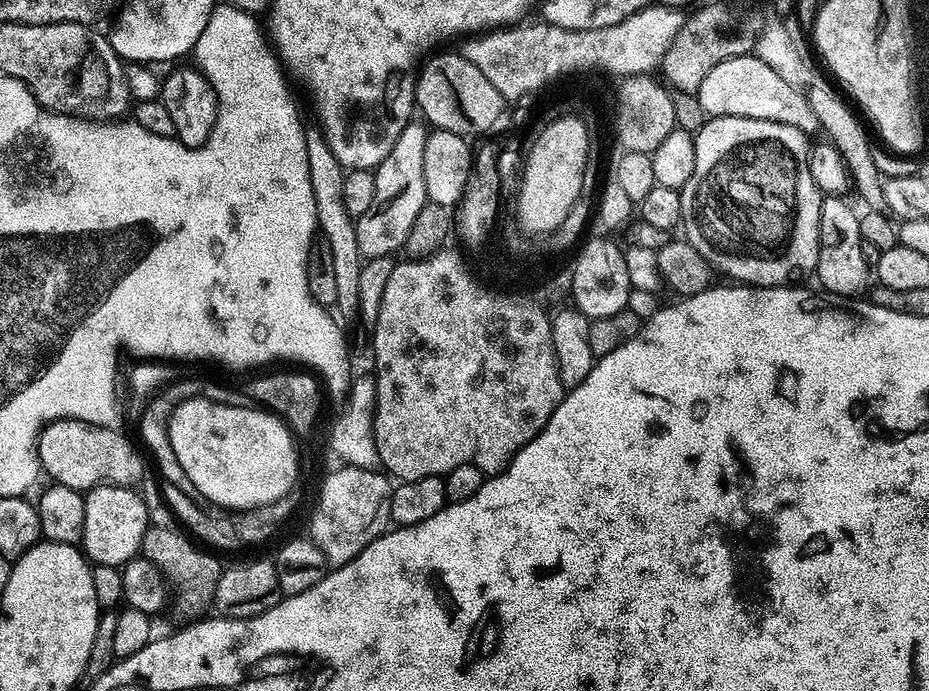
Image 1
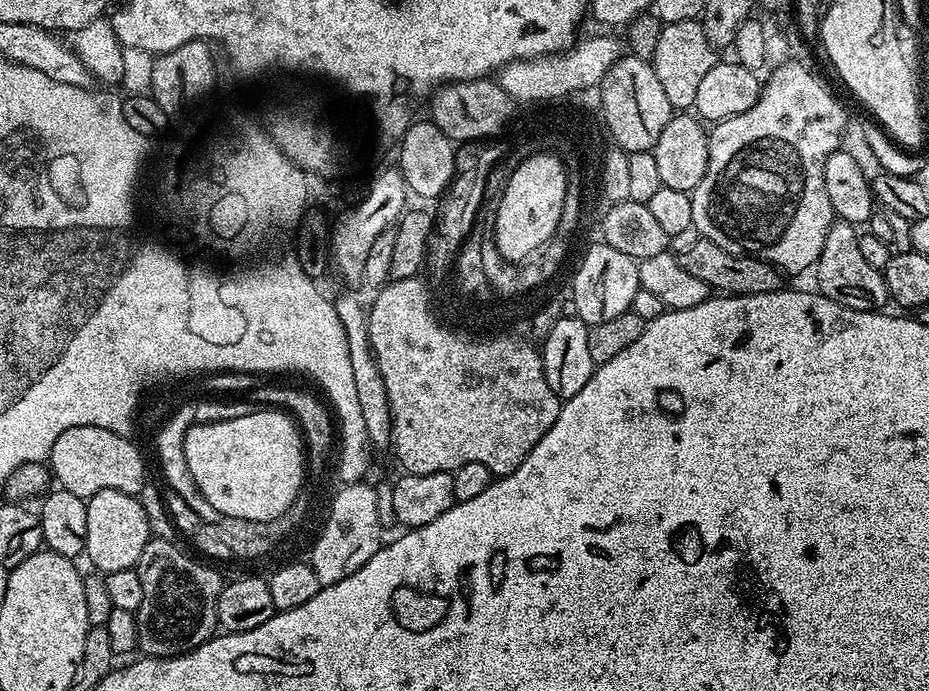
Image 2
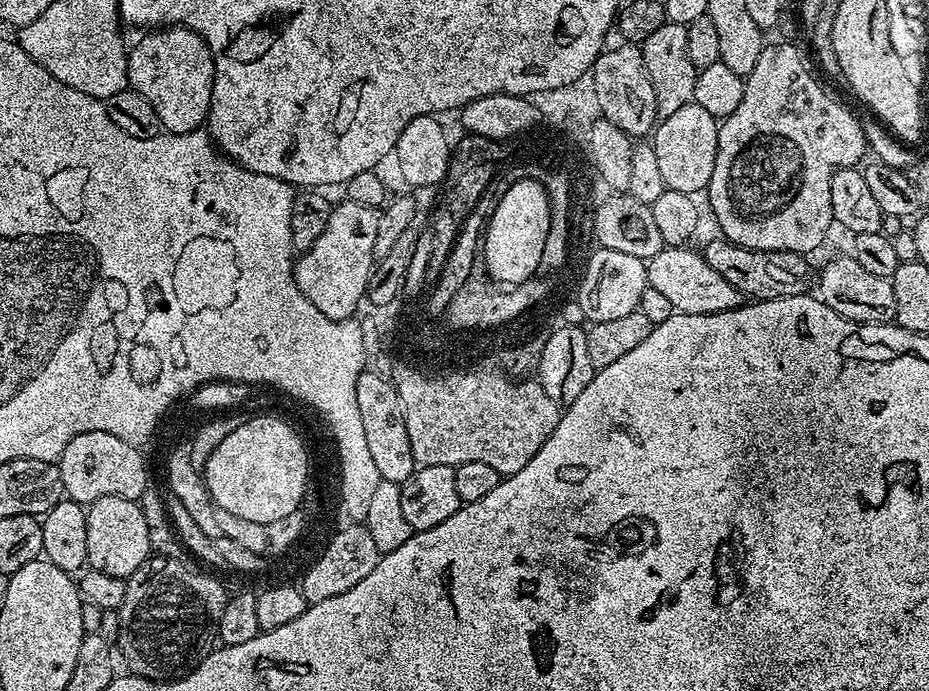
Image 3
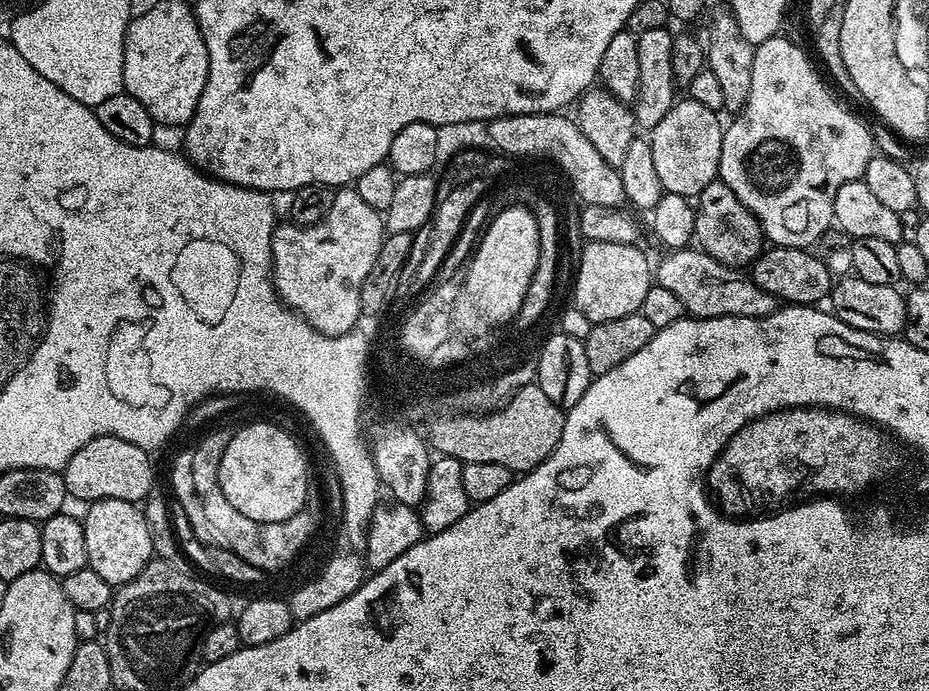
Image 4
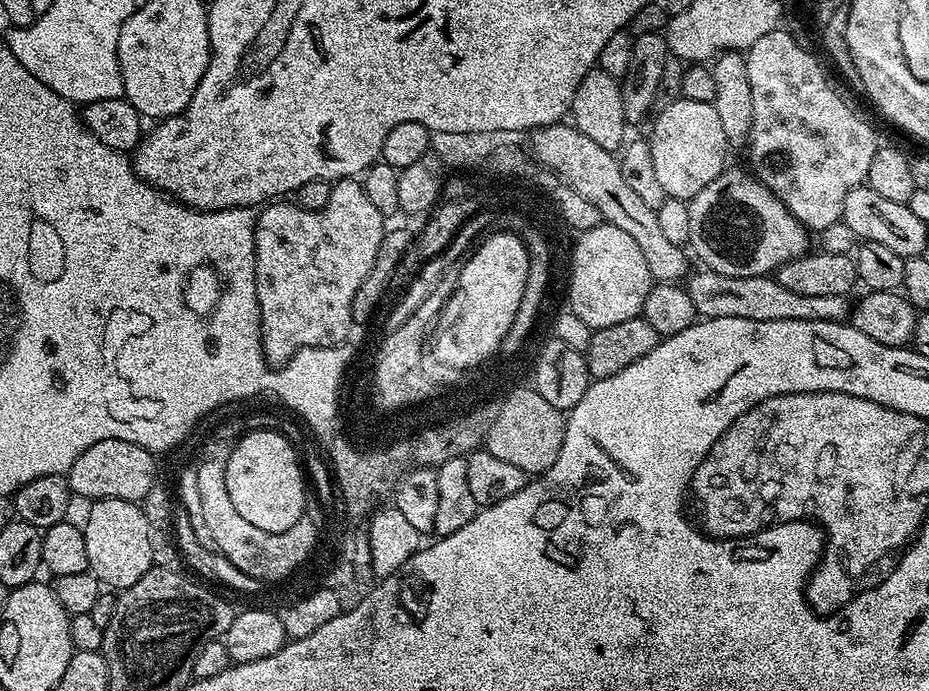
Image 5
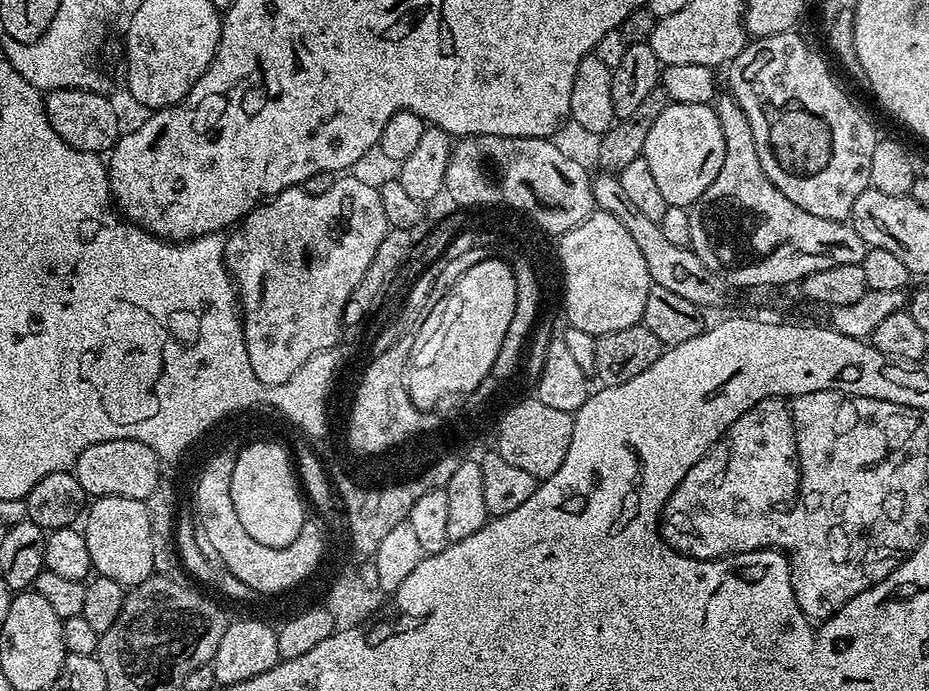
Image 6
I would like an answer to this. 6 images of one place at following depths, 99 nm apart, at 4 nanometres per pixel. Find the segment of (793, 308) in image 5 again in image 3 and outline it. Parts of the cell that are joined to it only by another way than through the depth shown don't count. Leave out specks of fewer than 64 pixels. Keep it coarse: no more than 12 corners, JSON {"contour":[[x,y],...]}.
{"contour":[[666,246],[646,262],[648,287],[673,313],[740,307],[740,291],[699,251]]}

